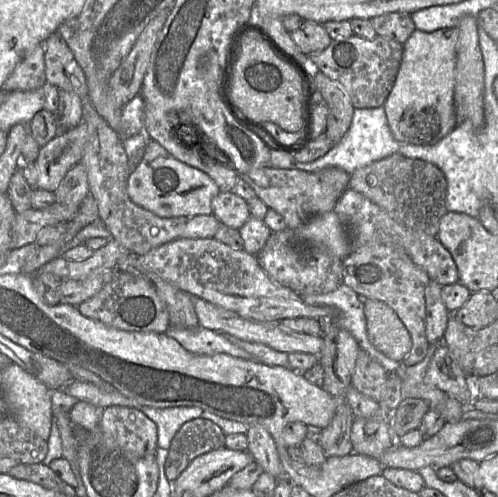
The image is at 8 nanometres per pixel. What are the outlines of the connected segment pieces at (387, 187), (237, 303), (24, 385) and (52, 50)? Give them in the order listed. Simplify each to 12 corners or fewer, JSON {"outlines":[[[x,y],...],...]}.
{"outlines":[[[393,154],[350,174],[401,225],[437,237],[444,173]],[[214,238],[141,255],[147,271],[260,322],[334,317]],[[16,363],[1,375],[7,412],[48,440],[50,389]],[[55,32],[43,44],[46,85],[83,102],[86,77]]]}

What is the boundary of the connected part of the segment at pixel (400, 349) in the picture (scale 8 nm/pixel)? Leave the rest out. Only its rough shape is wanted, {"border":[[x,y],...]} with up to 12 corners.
{"border":[[368,299],[371,344],[402,363],[412,339],[396,312]]}

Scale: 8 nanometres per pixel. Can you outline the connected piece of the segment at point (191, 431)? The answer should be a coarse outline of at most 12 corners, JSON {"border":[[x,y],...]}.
{"border":[[200,417],[183,424],[168,450],[176,481],[196,457],[226,447],[222,429]]}

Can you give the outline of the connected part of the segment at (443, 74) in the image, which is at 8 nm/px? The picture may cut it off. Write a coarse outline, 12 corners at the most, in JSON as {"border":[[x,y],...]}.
{"border":[[457,27],[416,29],[383,107],[394,138],[458,124]]}

